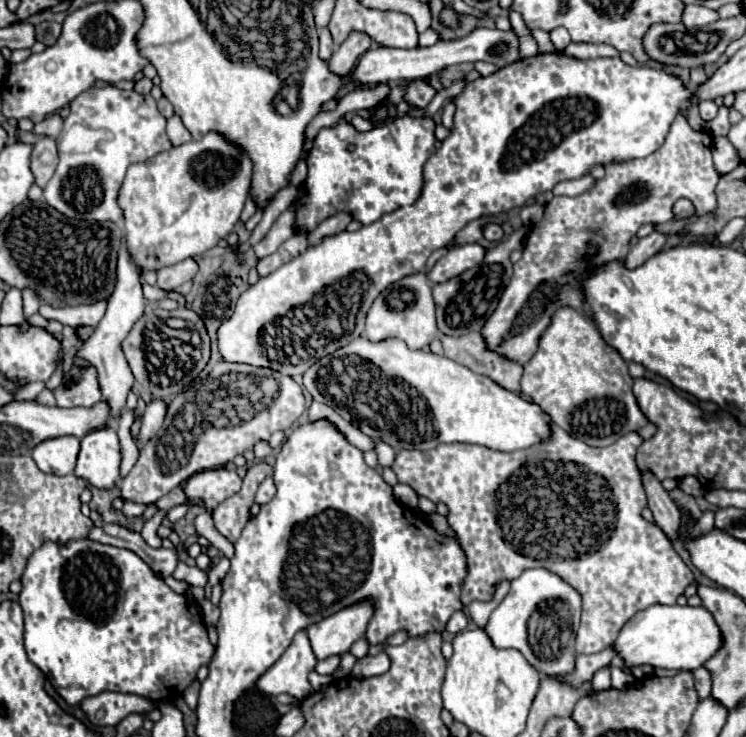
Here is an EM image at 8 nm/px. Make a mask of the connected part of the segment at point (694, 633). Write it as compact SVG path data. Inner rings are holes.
M649 606L647 610L635 614L621 630L615 640L615 650L623 656L625 666L641 666L649 664L653 668L669 668L669 670L695 670L701 668L707 658L715 656L715 652L723 646L721 630L713 618L713 614L703 606Z

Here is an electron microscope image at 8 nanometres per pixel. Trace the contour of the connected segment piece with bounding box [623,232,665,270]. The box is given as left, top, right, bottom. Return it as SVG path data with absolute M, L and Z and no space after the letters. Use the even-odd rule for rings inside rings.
M651 232L647 238L641 238L627 254L627 258L623 260L623 266L635 270L637 266L641 266L643 262L647 262L651 256L655 256L665 244L665 234L659 232Z

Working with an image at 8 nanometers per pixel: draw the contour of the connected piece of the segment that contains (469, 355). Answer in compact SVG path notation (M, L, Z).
M479 332L461 338L441 336L441 342L447 358L471 368L473 372L493 378L497 384L501 384L507 390L519 392L523 366L503 358L501 354L495 354L493 350L487 350L487 344L483 342L483 336Z

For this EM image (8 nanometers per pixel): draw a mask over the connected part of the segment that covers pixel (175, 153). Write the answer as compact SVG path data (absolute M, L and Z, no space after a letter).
M209 132L201 140L191 140L157 154L151 160L131 164L119 192L119 206L125 212L125 240L133 260L141 272L159 270L177 264L185 258L195 258L205 250L217 246L221 238L231 234L237 224L245 200L249 198L253 166L251 158L241 146L235 146L219 132Z

